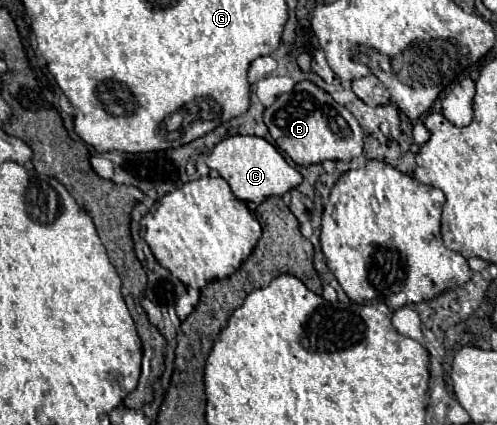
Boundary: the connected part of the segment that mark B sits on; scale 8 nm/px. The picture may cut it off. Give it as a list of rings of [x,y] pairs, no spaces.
[[[310,81],[296,83],[290,93],[282,93],[274,105],[264,111],[264,125],[274,143],[300,167],[322,163],[326,159],[350,161],[362,155],[364,131],[354,115]]]

